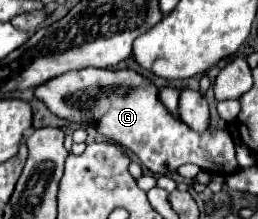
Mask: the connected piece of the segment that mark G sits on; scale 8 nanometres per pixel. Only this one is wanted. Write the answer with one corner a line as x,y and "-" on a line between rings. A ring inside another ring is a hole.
132,69
70,71
36,87
36,97
58,117
84,127
96,127
100,135
132,151
154,175
170,175
184,163
194,163
202,171
216,175
232,175
240,171
228,129
208,127
208,131
192,131
162,105
158,87

